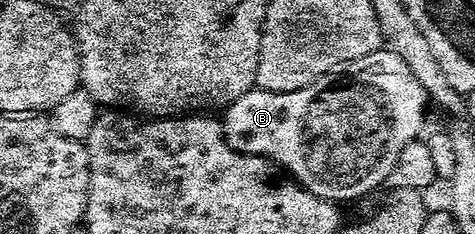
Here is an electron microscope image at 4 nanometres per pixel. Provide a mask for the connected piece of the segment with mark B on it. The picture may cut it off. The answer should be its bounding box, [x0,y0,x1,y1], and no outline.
[222,47,429,203]

